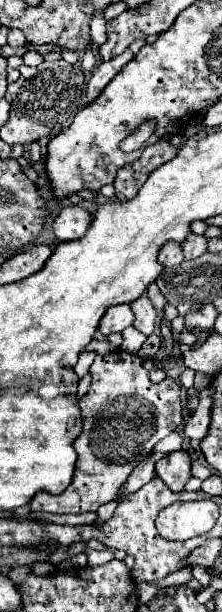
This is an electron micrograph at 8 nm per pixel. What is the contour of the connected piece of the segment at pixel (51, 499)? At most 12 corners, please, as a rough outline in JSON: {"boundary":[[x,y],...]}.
{"boundary":[[137,354],[95,356],[63,494],[32,511],[95,512],[183,422],[181,386]]}

